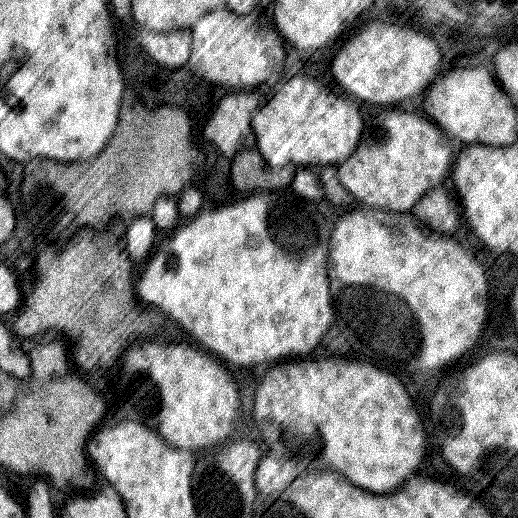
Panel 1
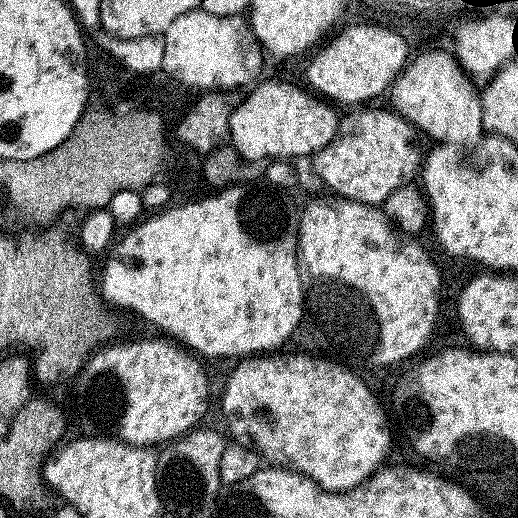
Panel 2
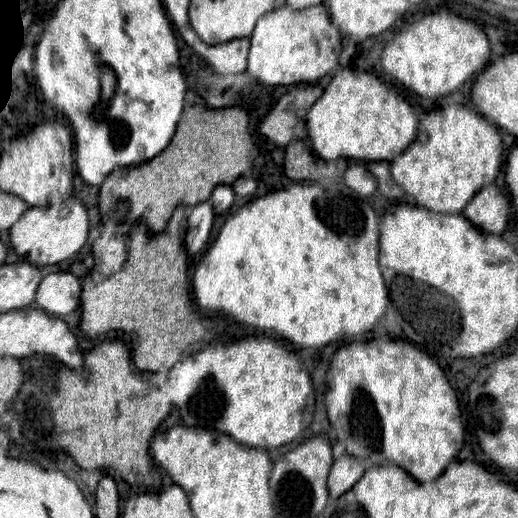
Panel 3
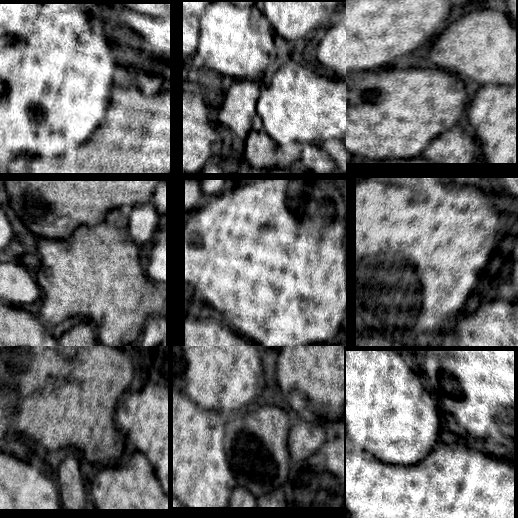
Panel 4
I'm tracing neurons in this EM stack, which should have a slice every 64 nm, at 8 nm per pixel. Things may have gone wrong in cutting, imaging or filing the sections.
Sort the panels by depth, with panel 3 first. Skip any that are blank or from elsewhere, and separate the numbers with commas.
3, 2, 4, 1

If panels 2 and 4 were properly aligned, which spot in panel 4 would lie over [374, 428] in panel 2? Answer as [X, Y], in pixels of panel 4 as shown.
[414, 398]

